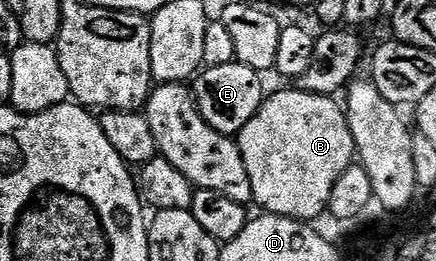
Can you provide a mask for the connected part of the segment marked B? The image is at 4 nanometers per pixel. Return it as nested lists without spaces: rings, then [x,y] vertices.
[[[277,92],[266,95],[260,110],[243,126],[235,139],[243,154],[243,166],[247,166],[247,178],[251,178],[253,204],[271,216],[286,216],[292,220],[313,222],[316,216],[325,216],[331,189],[339,182],[339,174],[354,163],[353,135],[349,129],[346,113],[331,96],[320,96],[310,92]]]

